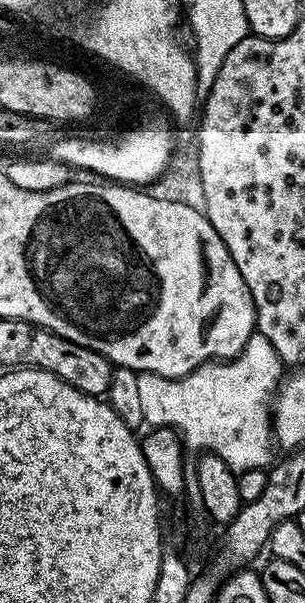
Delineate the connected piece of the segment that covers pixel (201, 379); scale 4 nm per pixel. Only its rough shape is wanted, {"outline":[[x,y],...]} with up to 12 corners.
{"outline":[[255,331],[186,377],[138,373],[145,425],[238,475],[274,460],[283,380]]}

